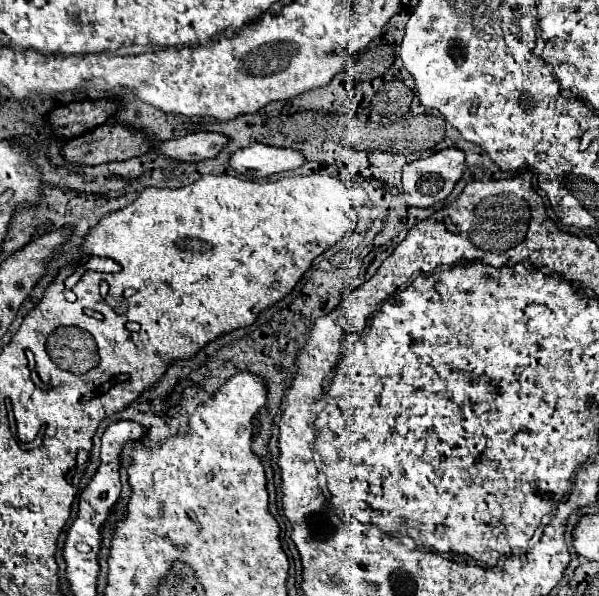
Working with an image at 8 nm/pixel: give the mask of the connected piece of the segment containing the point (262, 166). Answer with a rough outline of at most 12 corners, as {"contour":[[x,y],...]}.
{"contour":[[254,144],[232,154],[230,166],[268,178],[304,164],[292,148]]}

